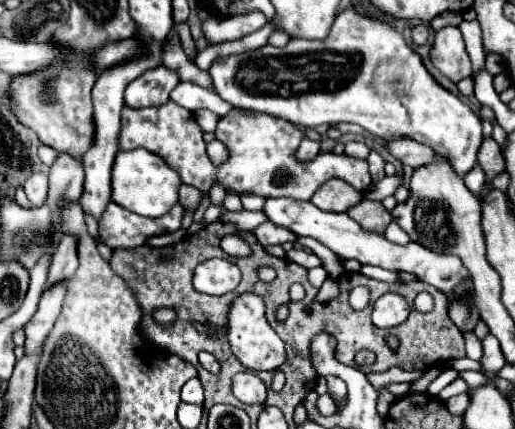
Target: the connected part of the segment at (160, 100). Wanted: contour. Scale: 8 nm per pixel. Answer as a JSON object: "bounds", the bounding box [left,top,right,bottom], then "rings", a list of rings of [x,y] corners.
{"bounds":[124,65,180,109],"rings":[[[164,65],[146,71],[138,79],[134,79],[126,87],[124,105],[130,109],[144,109],[144,107],[158,107],[168,101],[170,91],[180,83],[176,71],[166,69]]]}

